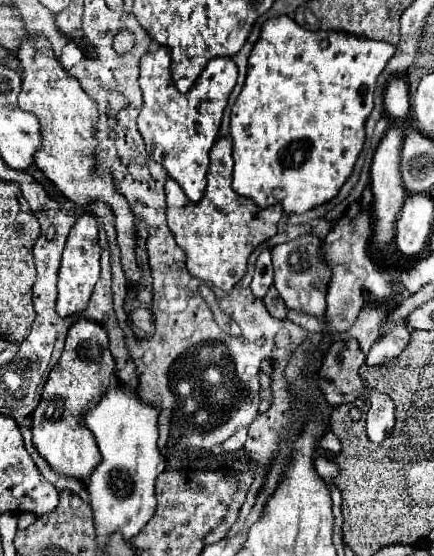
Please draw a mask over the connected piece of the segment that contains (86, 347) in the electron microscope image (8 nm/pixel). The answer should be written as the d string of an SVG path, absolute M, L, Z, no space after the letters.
M79 318L69 328L63 354L49 372L49 378L43 386L41 402L31 414L33 444L37 452L61 476L87 480L95 470L95 464L99 464L101 460L93 434L83 424L83 416L87 414L89 408L93 408L101 400L101 396L113 384L113 370L115 370L115 360L109 352L109 340L105 328L101 328L101 324L93 320Z

